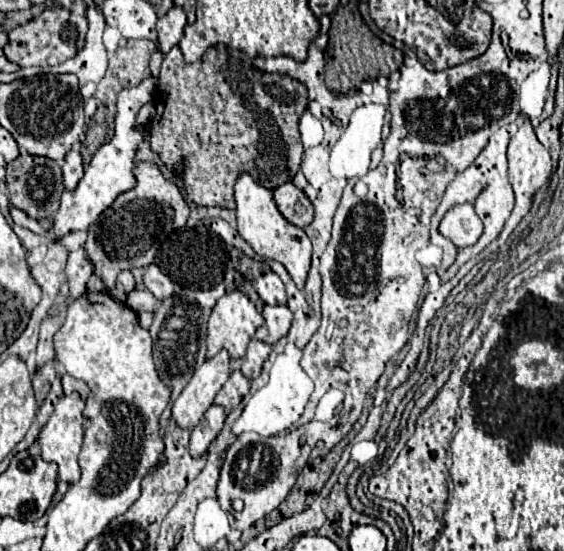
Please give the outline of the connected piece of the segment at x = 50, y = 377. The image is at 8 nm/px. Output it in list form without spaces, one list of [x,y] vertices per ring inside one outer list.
[[[49,362],[45,364],[43,368],[39,368],[35,374],[33,374],[33,392],[35,392],[35,398],[37,398],[37,406],[43,404],[45,396],[49,394],[49,388],[51,388],[51,382],[55,380],[55,362]]]

